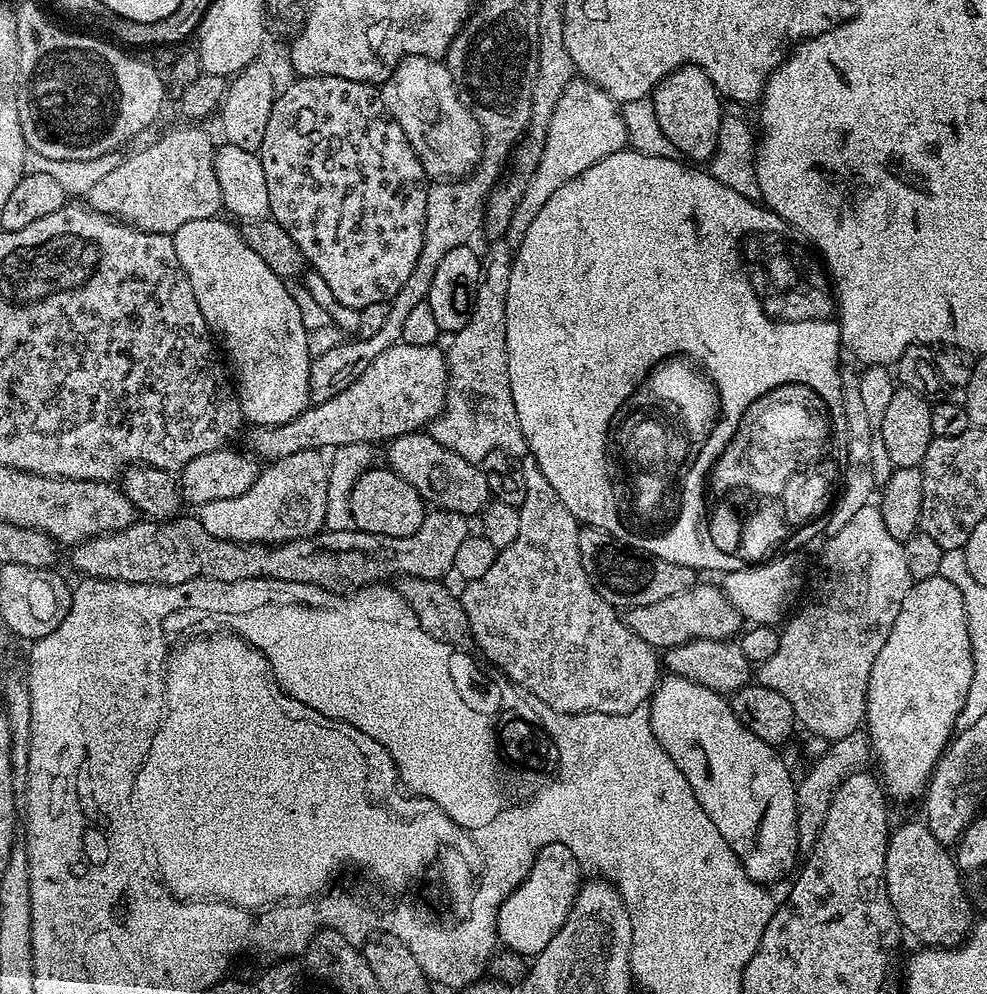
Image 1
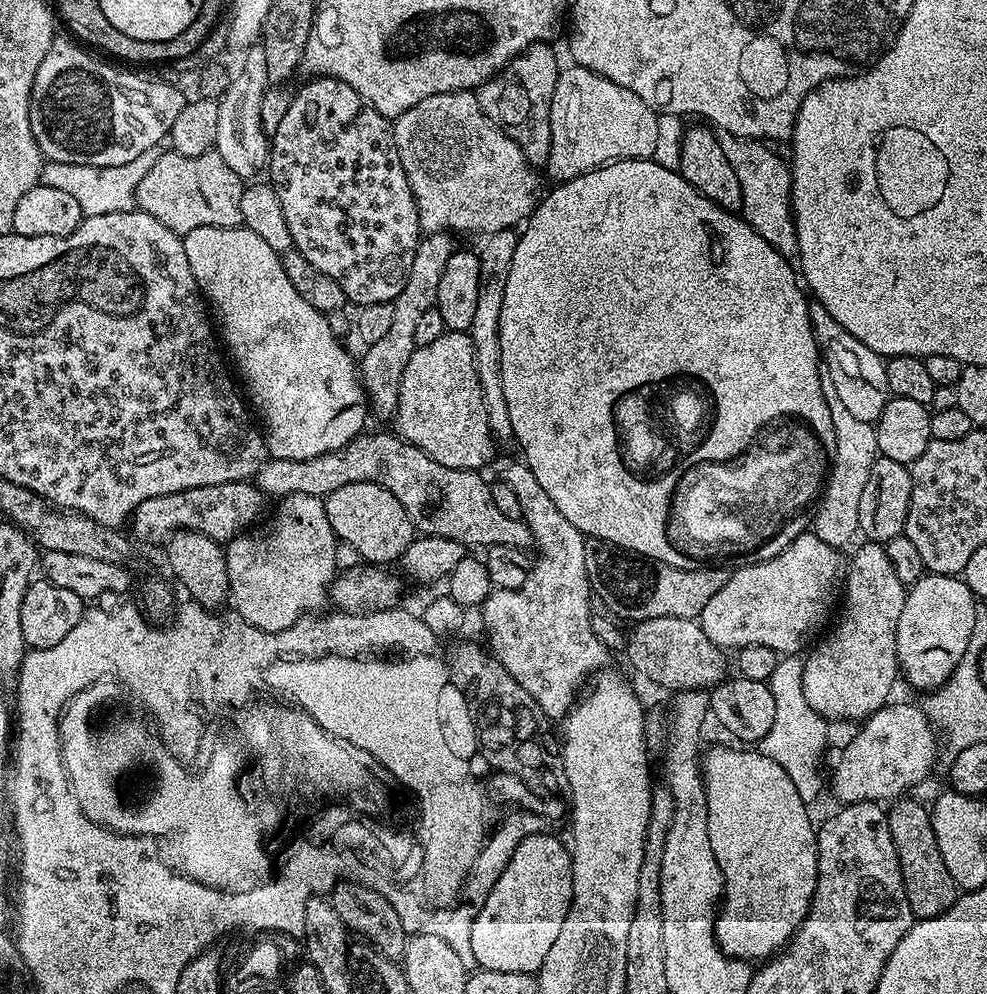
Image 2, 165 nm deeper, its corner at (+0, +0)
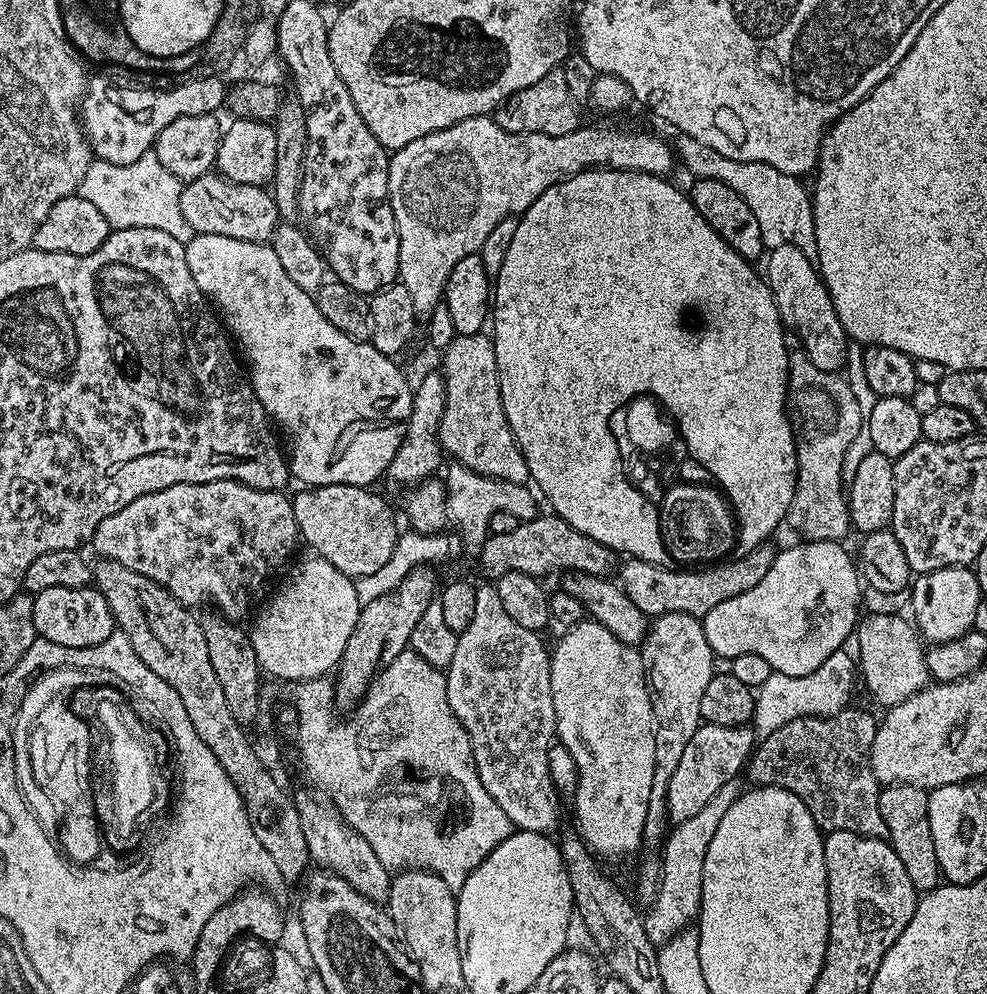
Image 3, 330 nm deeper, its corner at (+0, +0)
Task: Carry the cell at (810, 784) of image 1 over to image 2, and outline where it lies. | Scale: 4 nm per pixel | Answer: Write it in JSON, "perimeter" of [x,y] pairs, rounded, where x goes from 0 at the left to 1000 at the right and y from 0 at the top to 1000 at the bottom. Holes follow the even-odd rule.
{"perimeter":[[[901,706],[891,712],[886,719],[871,728],[871,737],[850,758],[851,766],[843,777],[843,797],[851,807],[882,805],[884,807],[903,807],[915,802],[923,789],[932,789],[940,781],[940,776],[948,769],[948,748],[950,737],[943,726],[936,721],[935,711],[924,708]]]}

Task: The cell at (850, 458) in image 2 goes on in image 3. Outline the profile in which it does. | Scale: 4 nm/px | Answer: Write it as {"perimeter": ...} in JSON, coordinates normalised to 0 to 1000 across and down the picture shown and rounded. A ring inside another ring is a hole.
{"perimeter":[[[806,358],[803,362],[803,402],[806,403],[806,424],[813,425],[811,431],[812,480],[806,485],[804,503],[799,505],[797,530],[807,535],[807,540],[816,544],[845,543],[854,544],[855,538],[861,535],[859,518],[859,500],[857,498],[857,471],[855,462],[863,451],[863,446],[873,439],[873,410],[867,394],[854,382],[854,377],[837,372],[829,372],[819,358]]]}

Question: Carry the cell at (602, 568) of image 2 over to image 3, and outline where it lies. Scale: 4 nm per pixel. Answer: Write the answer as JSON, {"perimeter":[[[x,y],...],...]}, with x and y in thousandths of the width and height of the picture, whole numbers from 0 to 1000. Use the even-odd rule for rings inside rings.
{"perimeter":[[[770,545],[759,550],[752,561],[725,565],[708,573],[675,571],[672,567],[636,561],[627,568],[626,587],[638,606],[642,606],[642,610],[646,610],[646,614],[650,614],[659,622],[680,616],[712,622],[719,614],[723,614],[723,610],[736,606],[736,602],[744,602],[744,598],[752,598],[767,586],[772,586],[772,580],[776,578],[776,573],[780,573],[787,557],[787,552],[781,551],[782,549],[781,546]]]}

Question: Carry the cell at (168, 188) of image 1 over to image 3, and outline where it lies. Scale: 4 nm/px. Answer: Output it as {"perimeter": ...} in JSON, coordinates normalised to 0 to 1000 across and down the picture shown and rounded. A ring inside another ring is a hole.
{"perimeter":[[[222,175],[202,177],[182,190],[184,217],[199,235],[225,235],[229,239],[245,239],[245,243],[275,242],[285,217],[276,194],[267,187],[238,185]]]}

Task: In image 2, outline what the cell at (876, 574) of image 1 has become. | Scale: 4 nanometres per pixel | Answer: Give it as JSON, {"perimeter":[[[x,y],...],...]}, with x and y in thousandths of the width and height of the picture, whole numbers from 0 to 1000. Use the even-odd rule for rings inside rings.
{"perimeter":[[[887,545],[872,546],[872,551],[858,564],[857,578],[853,584],[853,604],[855,600],[855,617],[851,625],[839,636],[839,641],[824,654],[820,660],[814,661],[815,677],[813,678],[813,694],[816,695],[817,706],[829,719],[841,724],[865,724],[874,726],[901,707],[904,691],[910,684],[908,666],[908,635],[910,622],[914,618],[914,610],[918,599],[918,589],[906,577],[902,569],[902,561],[898,561],[898,553]]]}

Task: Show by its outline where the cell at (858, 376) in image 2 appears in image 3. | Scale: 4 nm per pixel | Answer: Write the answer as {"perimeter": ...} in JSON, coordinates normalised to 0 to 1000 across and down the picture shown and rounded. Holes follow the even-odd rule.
{"perimeter":[[[793,245],[777,255],[778,274],[776,281],[778,290],[784,296],[784,304],[788,308],[790,322],[795,331],[811,341],[810,349],[815,351],[821,364],[829,368],[829,372],[850,375],[855,361],[859,358],[861,343],[853,324],[849,320],[849,312],[845,312],[845,304],[831,279],[828,267],[813,252],[799,245]]]}

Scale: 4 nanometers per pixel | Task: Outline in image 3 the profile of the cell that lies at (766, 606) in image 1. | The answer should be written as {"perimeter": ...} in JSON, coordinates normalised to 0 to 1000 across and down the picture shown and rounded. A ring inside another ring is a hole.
{"perimeter":[[[845,543],[806,545],[803,551],[790,551],[780,573],[760,594],[736,602],[712,622],[715,646],[726,661],[741,662],[748,658],[769,658],[780,666],[783,676],[798,679],[820,678],[833,669],[841,658],[860,647],[869,627],[873,580],[866,562],[859,560],[854,546]]]}

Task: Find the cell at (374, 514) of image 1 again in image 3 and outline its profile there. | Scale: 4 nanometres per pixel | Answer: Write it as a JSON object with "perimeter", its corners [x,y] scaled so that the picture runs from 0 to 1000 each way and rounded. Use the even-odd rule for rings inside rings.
{"perimeter":[[[335,487],[325,491],[312,489],[304,494],[308,495],[295,500],[298,521],[301,522],[303,542],[308,547],[312,546],[316,550],[313,552],[319,558],[330,561],[330,565],[334,565],[334,569],[347,573],[347,577],[358,581],[374,579],[391,568],[399,556],[403,532],[401,533],[401,519],[397,516],[396,509],[383,496],[377,495],[381,493],[376,490],[364,491],[354,487]]]}

